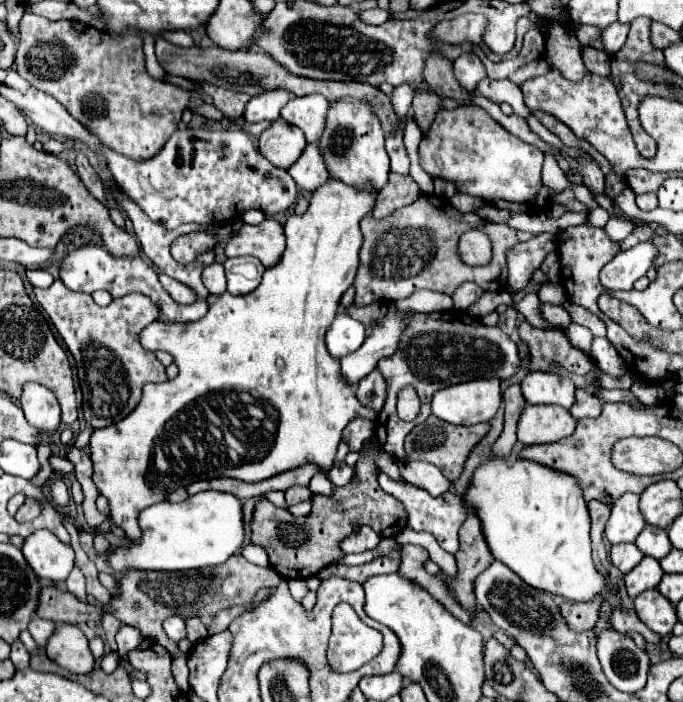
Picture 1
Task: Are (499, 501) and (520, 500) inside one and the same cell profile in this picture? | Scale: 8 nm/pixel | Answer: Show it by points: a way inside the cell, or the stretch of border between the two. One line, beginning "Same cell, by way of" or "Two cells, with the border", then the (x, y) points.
Same cell, by way of (509, 502)

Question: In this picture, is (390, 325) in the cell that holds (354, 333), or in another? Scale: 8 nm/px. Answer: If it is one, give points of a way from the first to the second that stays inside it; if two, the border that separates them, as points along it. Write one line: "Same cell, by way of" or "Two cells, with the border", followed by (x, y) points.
Two cells, with the border (339, 360), (343, 356), (347, 356), (347, 354), (356, 352), (362, 346), (362, 343), (364, 343), (367, 337), (367, 329)

